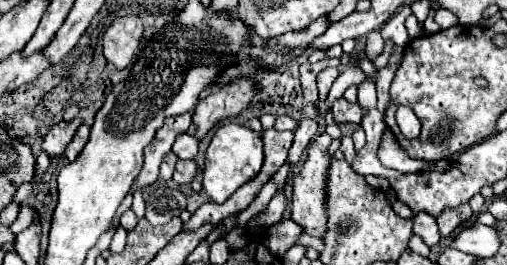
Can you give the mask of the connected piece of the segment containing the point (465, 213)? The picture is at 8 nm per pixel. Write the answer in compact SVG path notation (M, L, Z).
M461 205L461 209L449 209L445 213L441 213L441 217L437 217L437 225L439 225L439 235L441 237L449 237L461 223L469 221L473 215L469 205Z

